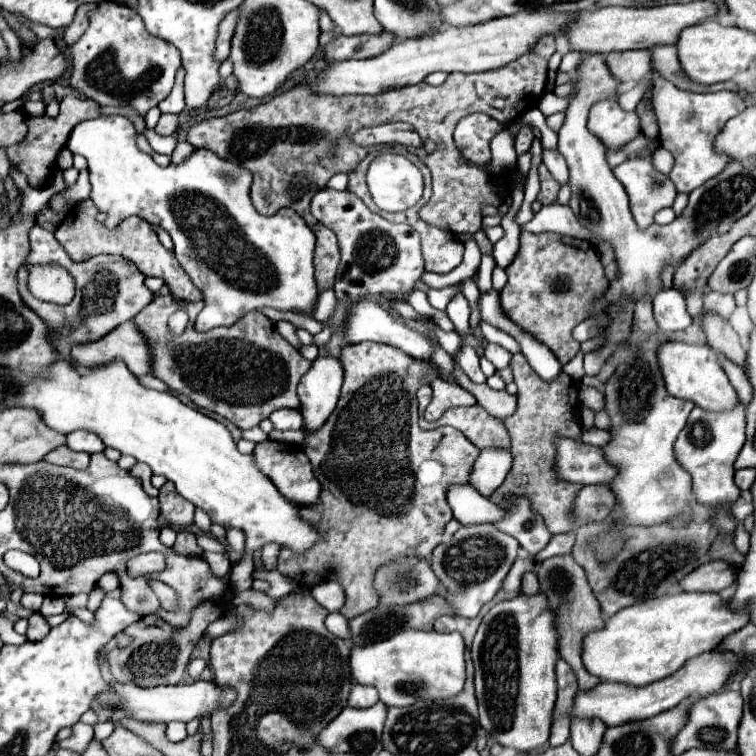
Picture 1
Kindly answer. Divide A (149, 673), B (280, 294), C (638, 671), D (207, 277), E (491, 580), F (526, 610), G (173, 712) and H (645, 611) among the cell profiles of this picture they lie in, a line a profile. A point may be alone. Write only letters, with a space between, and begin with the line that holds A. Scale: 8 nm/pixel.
A
B D
C H
E
F
G

